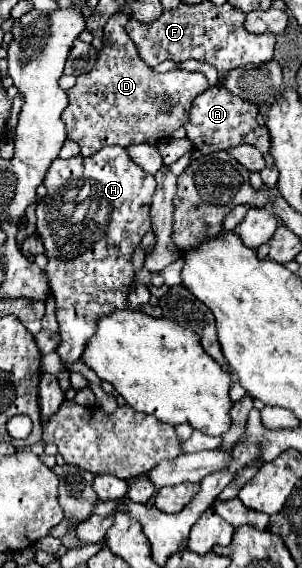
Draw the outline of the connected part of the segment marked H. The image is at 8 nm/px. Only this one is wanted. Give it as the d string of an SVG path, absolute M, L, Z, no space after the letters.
M110 145L92 157L54 159L44 185L48 193L36 205L36 231L46 249L46 275L56 299L62 337L56 353L64 363L72 363L96 333L98 317L126 307L128 289L134 283L130 257L150 231L148 211L156 181L128 159L124 147Z

